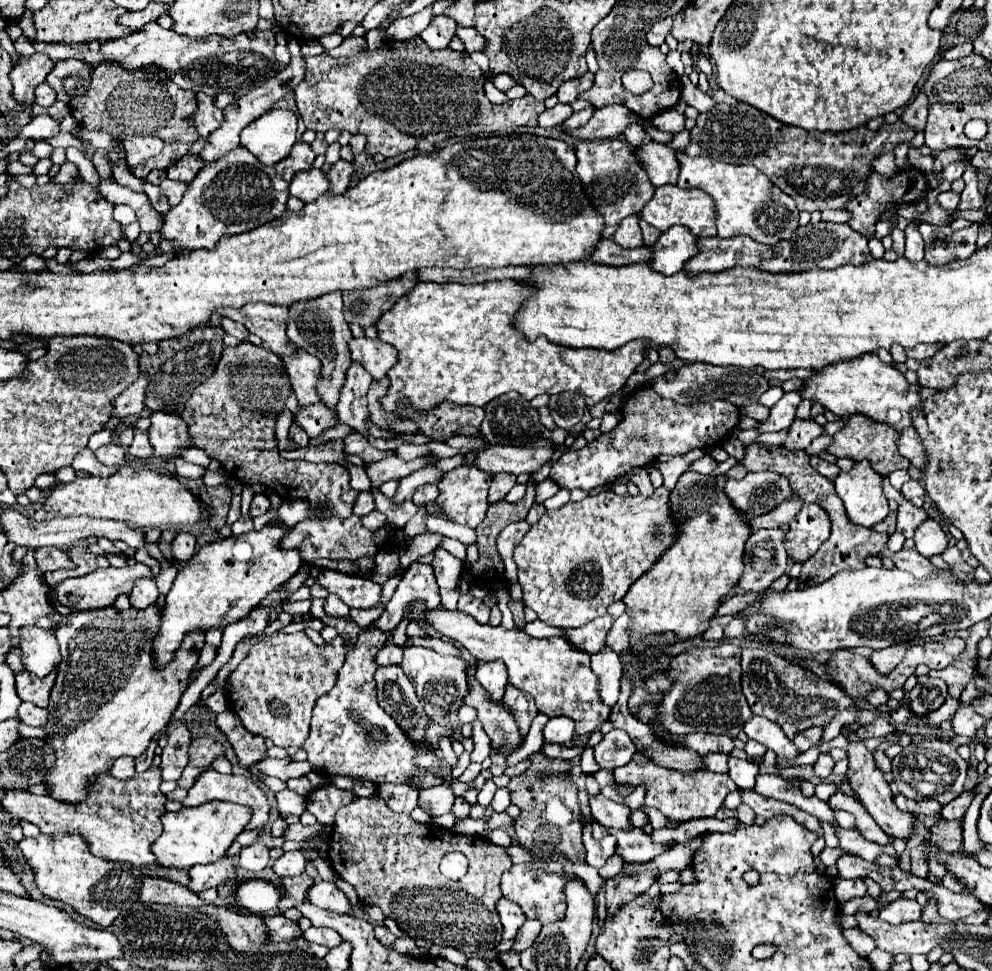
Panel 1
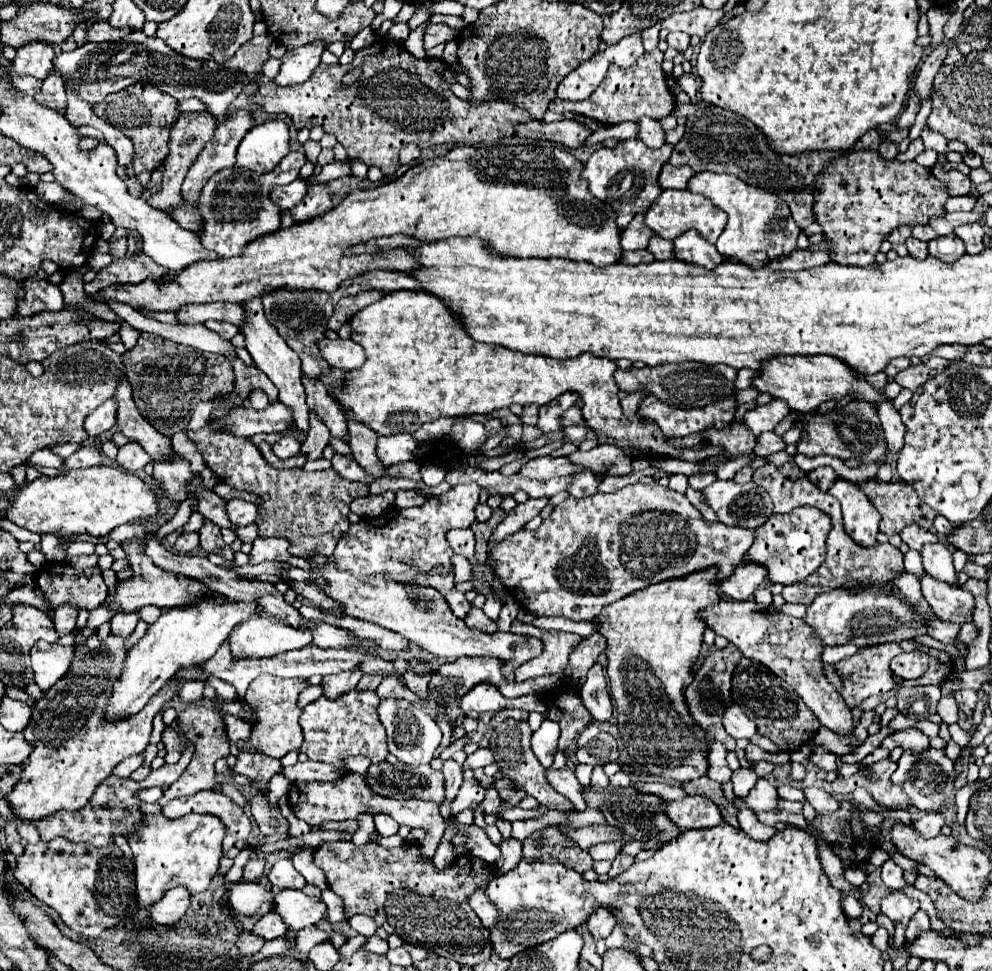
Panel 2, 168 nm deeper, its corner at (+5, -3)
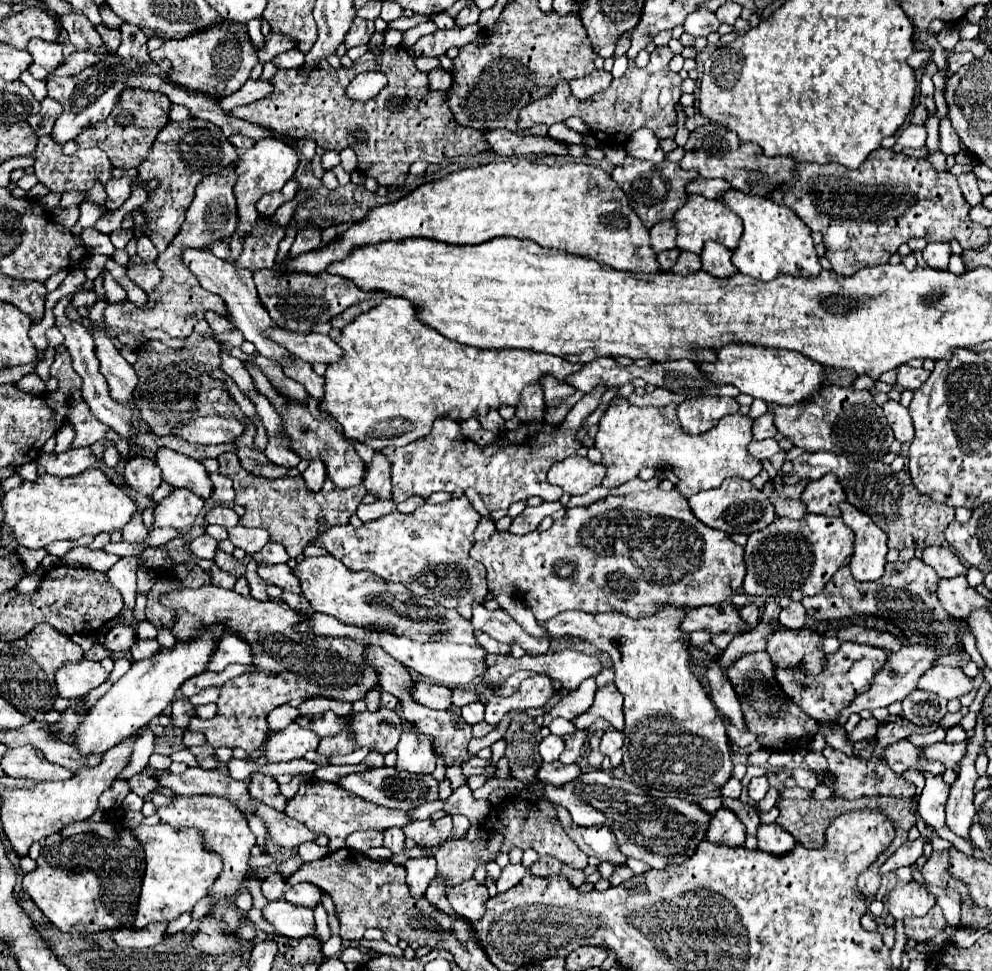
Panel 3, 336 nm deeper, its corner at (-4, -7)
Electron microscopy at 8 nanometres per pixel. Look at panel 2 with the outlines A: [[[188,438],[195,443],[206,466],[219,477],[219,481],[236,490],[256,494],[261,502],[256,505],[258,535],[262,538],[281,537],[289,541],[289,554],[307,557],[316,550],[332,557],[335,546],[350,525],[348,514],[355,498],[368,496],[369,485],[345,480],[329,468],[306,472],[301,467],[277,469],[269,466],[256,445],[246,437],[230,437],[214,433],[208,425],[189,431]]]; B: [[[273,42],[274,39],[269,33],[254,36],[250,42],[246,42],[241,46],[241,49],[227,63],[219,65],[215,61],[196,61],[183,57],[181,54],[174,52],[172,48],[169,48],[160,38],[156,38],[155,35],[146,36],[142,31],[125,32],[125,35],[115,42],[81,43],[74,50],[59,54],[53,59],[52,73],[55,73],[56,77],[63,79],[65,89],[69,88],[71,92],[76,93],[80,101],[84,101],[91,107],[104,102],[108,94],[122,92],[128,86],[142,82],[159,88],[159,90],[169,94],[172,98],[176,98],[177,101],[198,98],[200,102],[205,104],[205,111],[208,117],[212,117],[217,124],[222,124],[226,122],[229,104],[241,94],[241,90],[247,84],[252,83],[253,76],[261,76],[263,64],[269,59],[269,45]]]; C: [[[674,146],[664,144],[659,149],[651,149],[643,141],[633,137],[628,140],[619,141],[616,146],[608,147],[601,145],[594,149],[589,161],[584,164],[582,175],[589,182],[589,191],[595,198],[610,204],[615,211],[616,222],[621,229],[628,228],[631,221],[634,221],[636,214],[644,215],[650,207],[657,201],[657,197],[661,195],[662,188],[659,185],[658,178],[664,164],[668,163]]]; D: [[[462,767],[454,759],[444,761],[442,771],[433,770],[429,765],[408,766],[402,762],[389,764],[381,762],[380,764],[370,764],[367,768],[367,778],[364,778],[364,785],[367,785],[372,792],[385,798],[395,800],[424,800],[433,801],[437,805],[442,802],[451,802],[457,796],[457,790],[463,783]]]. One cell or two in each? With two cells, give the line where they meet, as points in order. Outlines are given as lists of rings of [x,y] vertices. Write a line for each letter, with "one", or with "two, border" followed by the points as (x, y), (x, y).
A: one
B: one
C: one
D: two, border (442, 771), (444, 786), (444, 800)

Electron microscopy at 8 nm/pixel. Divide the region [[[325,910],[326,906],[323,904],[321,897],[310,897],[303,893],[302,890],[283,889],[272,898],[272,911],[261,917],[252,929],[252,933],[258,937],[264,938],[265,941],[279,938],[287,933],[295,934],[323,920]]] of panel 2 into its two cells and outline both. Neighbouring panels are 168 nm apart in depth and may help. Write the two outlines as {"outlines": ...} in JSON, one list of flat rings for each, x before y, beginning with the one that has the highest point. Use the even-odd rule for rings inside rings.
{"outlines":[[[283,889,272,898,272,912,279,914,280,921,287,925,291,934,307,929,308,926,314,926,325,917,326,906,321,897,310,897,302,890]],[[272,911,263,915,252,930,253,934,264,938,265,941,270,941,289,933,287,925,280,921,279,914]]]}

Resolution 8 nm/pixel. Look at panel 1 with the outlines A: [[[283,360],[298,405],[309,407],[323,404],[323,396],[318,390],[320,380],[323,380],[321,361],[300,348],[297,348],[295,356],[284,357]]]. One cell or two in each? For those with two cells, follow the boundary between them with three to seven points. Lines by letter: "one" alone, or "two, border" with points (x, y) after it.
A: one

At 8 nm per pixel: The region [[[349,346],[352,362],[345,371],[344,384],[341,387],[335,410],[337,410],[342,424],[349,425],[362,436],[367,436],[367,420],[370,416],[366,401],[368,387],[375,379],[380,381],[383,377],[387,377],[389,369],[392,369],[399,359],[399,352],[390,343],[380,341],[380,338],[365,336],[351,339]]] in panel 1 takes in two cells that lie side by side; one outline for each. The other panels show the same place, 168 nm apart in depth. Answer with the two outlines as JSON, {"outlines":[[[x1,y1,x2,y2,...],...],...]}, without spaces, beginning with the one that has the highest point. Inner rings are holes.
{"outlines":[[[360,337,349,342,351,360,356,360,364,366,372,378,380,381,387,377,389,369,397,363,399,352,390,343,380,341,380,338]],[[353,360,345,371,344,384,335,407,340,422,349,425,362,436,367,436,367,420,370,416,366,393,374,380,362,364]]]}

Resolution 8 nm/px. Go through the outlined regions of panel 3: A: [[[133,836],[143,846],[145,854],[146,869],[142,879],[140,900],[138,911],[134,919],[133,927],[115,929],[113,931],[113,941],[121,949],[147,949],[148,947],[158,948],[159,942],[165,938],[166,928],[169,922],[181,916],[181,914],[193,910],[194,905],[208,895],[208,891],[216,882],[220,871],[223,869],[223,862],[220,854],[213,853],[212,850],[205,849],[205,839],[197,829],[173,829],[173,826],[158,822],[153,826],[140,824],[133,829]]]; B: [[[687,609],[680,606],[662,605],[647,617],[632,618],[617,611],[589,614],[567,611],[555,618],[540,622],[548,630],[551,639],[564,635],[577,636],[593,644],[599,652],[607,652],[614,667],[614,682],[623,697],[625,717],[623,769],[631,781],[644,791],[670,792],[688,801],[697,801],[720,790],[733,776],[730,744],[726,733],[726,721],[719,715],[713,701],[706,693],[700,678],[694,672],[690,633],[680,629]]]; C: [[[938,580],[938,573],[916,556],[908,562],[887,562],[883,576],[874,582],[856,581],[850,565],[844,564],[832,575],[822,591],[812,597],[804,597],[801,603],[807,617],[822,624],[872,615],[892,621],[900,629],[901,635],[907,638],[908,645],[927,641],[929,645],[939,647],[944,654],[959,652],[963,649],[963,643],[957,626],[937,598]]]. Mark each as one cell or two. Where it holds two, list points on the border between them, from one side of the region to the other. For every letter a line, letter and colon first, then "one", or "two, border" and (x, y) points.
A: two, border (168, 922), (165, 920), (157, 921), (150, 922), (139, 928), (132, 927)
B: one
C: one

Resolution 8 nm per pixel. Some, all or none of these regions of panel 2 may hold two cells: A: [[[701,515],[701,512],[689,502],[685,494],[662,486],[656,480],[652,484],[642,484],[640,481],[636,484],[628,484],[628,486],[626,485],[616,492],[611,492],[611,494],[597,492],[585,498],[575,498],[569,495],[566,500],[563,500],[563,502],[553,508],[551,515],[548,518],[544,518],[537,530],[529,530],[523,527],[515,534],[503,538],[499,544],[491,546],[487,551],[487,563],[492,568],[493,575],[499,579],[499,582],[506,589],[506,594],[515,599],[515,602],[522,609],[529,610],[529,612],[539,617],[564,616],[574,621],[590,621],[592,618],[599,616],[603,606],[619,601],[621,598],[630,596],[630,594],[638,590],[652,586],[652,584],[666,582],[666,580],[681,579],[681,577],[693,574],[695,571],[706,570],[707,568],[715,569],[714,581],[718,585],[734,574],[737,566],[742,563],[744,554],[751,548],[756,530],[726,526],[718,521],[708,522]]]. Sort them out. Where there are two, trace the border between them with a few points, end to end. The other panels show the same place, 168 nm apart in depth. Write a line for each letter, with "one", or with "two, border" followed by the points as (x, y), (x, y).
A: one

